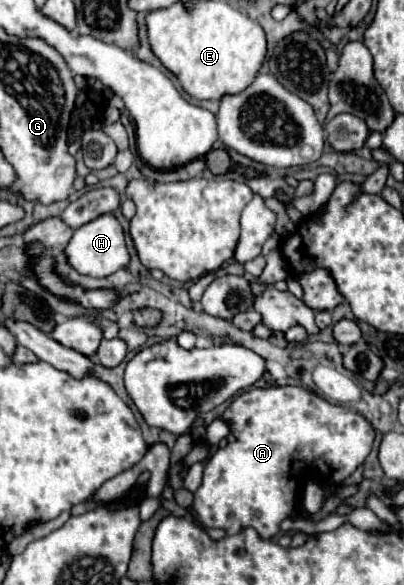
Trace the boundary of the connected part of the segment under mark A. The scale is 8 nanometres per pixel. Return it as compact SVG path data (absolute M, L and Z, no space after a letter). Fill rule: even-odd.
M297 385L245 391L227 407L221 419L229 423L235 441L219 447L205 465L203 483L193 493L193 509L205 527L223 529L227 535L253 527L261 539L273 539L281 531L281 521L289 509L285 497L289 495L287 485L291 485L291 481L299 479L301 473L311 467L317 469L319 475L327 475L327 483L343 485L343 481L351 477L359 465L363 465L375 441L375 429L363 413L329 403L317 393Z

